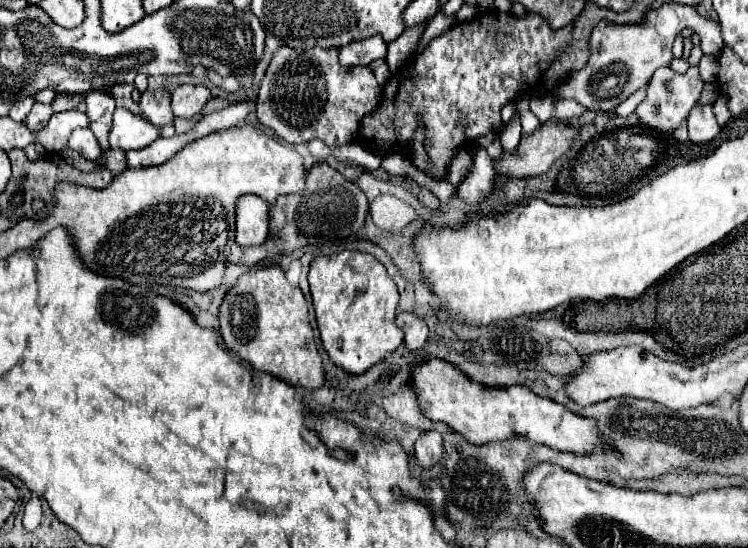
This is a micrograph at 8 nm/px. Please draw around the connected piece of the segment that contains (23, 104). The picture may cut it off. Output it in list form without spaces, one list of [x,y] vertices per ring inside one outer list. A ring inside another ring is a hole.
[[[24,97],[22,101],[18,101],[18,103],[10,109],[10,117],[12,117],[14,121],[20,121],[20,123],[26,121],[32,105],[34,105],[34,97]]]

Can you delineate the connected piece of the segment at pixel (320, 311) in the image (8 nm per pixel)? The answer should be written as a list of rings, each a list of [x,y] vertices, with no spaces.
[[[342,251],[330,257],[314,257],[308,281],[324,349],[338,367],[348,373],[364,373],[402,343],[404,333],[396,325],[396,283],[372,255]]]

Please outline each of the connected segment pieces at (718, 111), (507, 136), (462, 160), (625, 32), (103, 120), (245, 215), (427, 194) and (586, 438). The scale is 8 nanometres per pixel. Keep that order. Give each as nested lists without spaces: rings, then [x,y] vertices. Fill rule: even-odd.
[[[720,95],[716,99],[716,103],[714,103],[714,115],[716,115],[716,119],[718,119],[720,125],[724,125],[732,117],[730,115],[730,109],[728,109],[728,99],[724,95]]]
[[[518,115],[506,125],[506,129],[500,133],[500,143],[508,153],[514,153],[520,145],[520,118]]]
[[[466,149],[458,151],[456,157],[454,157],[452,163],[450,163],[450,171],[448,171],[448,175],[446,175],[446,181],[450,181],[452,185],[460,185],[462,179],[466,177],[468,169],[470,169],[470,161],[472,161],[472,155],[470,155]]]
[[[670,1],[658,9],[650,9],[644,21],[638,25],[612,25],[600,21],[590,37],[592,55],[588,65],[572,73],[572,77],[560,85],[560,99],[576,99],[580,105],[594,111],[614,111],[624,99],[628,99],[640,87],[646,87],[658,67],[670,67],[672,43],[684,29],[692,29],[700,37],[702,53],[718,55],[722,51],[724,43],[720,37],[720,25],[698,15],[698,11],[690,5]]]
[[[94,89],[86,95],[86,115],[90,117],[90,129],[96,135],[98,143],[108,147],[108,133],[110,133],[110,121],[116,109],[114,97],[108,95],[104,89]]]
[[[244,195],[236,207],[236,243],[242,247],[262,245],[268,237],[270,205],[256,195]]]
[[[420,189],[420,193],[418,193],[418,199],[420,199],[420,203],[424,205],[424,207],[428,207],[428,209],[432,209],[432,211],[440,211],[440,201],[434,197],[434,193],[430,191],[430,189]]]
[[[428,359],[420,365],[410,367],[410,381],[416,391],[420,411],[430,421],[442,421],[474,445],[490,441],[504,441],[516,435],[526,437],[532,443],[548,445],[556,451],[592,453],[594,445],[604,445],[598,437],[594,421],[576,417],[570,409],[552,399],[544,399],[522,385],[514,387],[486,387],[470,381],[458,367],[442,359]]]

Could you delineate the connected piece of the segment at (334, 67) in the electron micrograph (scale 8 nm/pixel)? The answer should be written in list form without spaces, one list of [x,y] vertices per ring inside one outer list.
[[[282,47],[272,53],[272,61],[266,69],[262,79],[258,101],[256,101],[256,115],[258,121],[270,129],[284,141],[292,145],[308,143],[312,139],[322,139],[328,147],[346,145],[354,139],[360,119],[374,111],[380,101],[382,87],[378,85],[376,77],[368,67],[342,67],[338,61],[338,49],[292,49]]]

